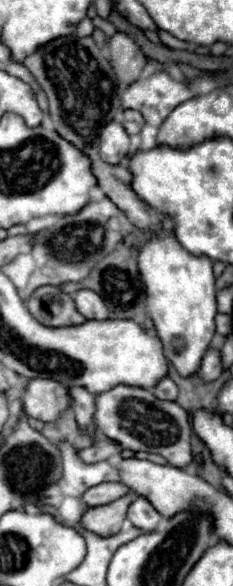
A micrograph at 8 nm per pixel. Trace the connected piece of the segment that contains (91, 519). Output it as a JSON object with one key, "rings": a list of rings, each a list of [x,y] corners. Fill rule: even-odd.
{"rings":[[[130,492],[128,496],[122,496],[120,500],[114,500],[110,504],[88,508],[88,512],[82,516],[82,524],[98,536],[112,536],[122,530],[126,510],[132,504],[132,500],[136,500],[136,494]]]}

